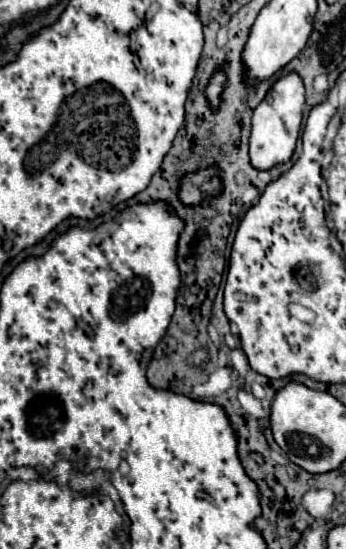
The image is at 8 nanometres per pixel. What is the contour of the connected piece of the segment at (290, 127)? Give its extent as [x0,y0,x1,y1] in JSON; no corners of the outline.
[250,73,304,169]

